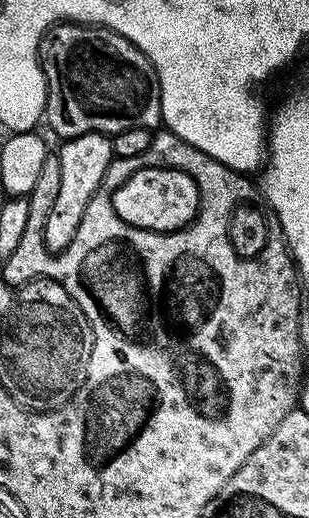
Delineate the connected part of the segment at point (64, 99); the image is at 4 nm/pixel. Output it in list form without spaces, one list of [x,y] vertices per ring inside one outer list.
[[[60,22],[55,27],[47,29],[47,34],[43,37],[41,63],[49,101],[45,124],[48,124],[59,138],[70,138],[90,132],[114,134],[134,128],[155,130],[163,124],[159,80],[155,77],[154,68],[141,49],[116,32],[78,22]]]

